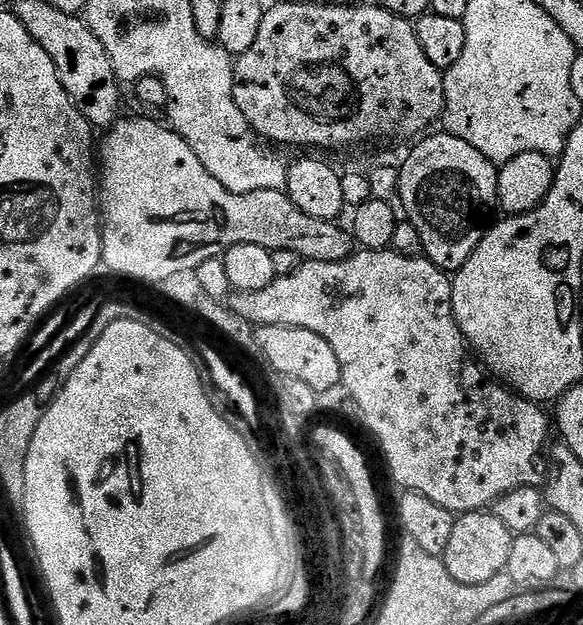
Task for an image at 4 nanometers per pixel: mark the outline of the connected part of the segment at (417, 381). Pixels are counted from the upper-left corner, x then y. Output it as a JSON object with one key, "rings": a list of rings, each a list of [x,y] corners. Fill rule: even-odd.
{"rings":[[[357,249],[349,258],[342,262],[310,262],[301,261],[300,267],[290,276],[275,278],[272,283],[261,291],[246,291],[237,293],[231,299],[230,309],[243,321],[248,321],[255,328],[258,326],[293,326],[310,332],[318,332],[322,340],[334,348],[334,356],[338,356],[340,365],[340,380],[348,390],[348,395],[354,400],[359,417],[364,417],[370,433],[376,437],[380,450],[384,453],[384,462],[392,473],[392,478],[404,492],[421,494],[426,500],[434,500],[434,504],[442,504],[451,514],[469,514],[475,510],[488,510],[500,497],[514,489],[523,486],[539,487],[540,483],[540,453],[548,442],[550,434],[550,414],[543,405],[522,398],[519,394],[495,381],[484,379],[485,371],[478,365],[477,359],[466,352],[464,335],[456,327],[456,318],[452,314],[452,284],[449,275],[437,268],[429,258],[411,258],[402,256],[395,250]]]}

